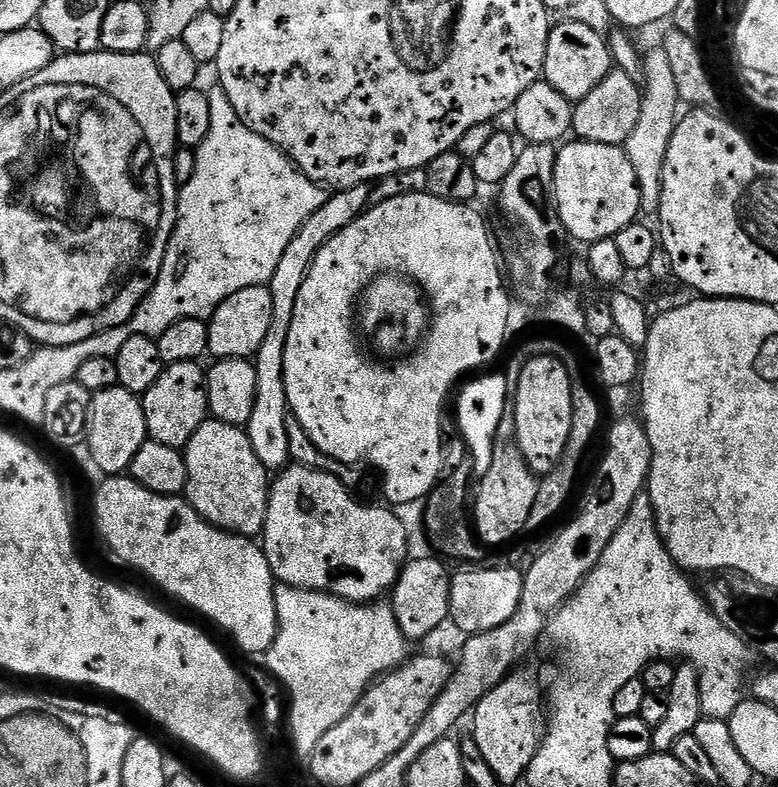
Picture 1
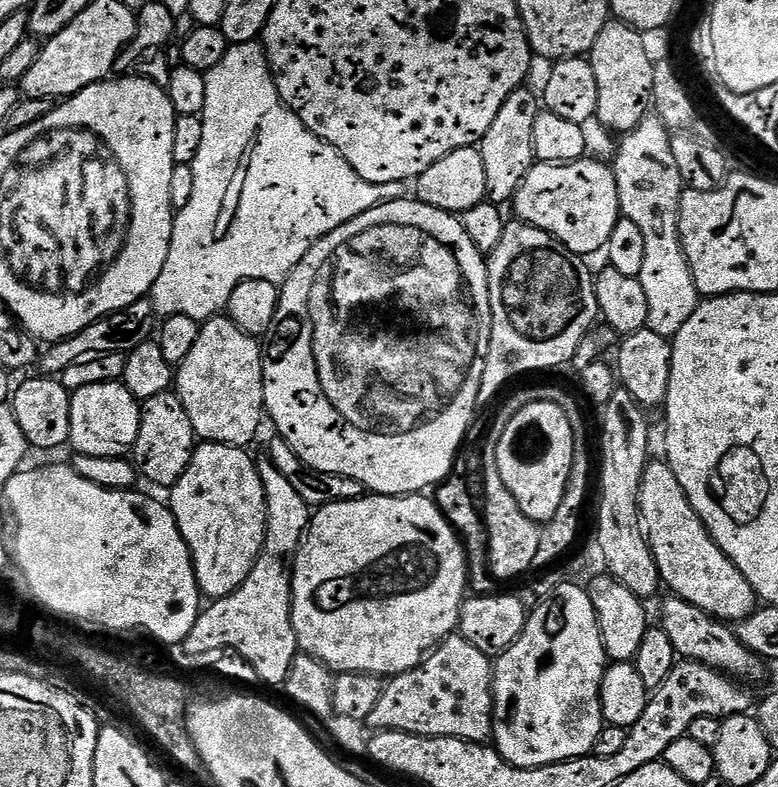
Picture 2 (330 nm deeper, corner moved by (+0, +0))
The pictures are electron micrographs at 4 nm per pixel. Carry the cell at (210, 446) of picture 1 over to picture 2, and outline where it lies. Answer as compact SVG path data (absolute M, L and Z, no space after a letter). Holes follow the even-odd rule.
M201 443L192 455L190 466L186 466L178 482L170 489L172 513L182 538L192 551L198 586L209 601L221 600L246 582L266 538L266 498L262 478L257 461L252 461L246 453L244 448L234 448L230 444Z

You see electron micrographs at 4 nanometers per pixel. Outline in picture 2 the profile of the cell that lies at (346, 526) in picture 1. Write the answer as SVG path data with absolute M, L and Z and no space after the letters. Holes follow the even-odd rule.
M365 494L358 500L334 502L325 508L317 508L312 513L312 523L296 555L296 565L292 567L292 625L299 651L305 656L313 656L326 665L333 673L366 672L370 676L391 678L418 667L443 640L457 631L460 622L460 607L469 591L468 558L464 545L456 531L448 525L448 519L440 512L435 499L424 494L410 496L377 496Z

